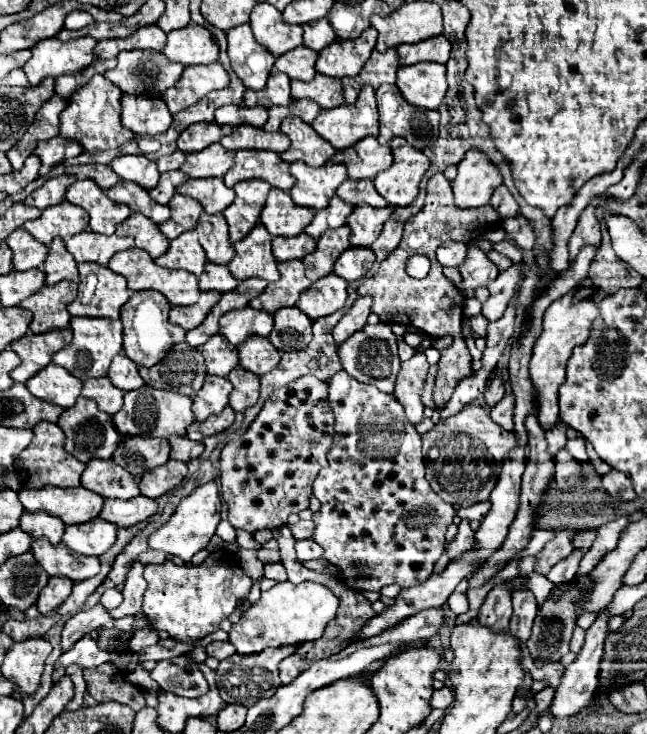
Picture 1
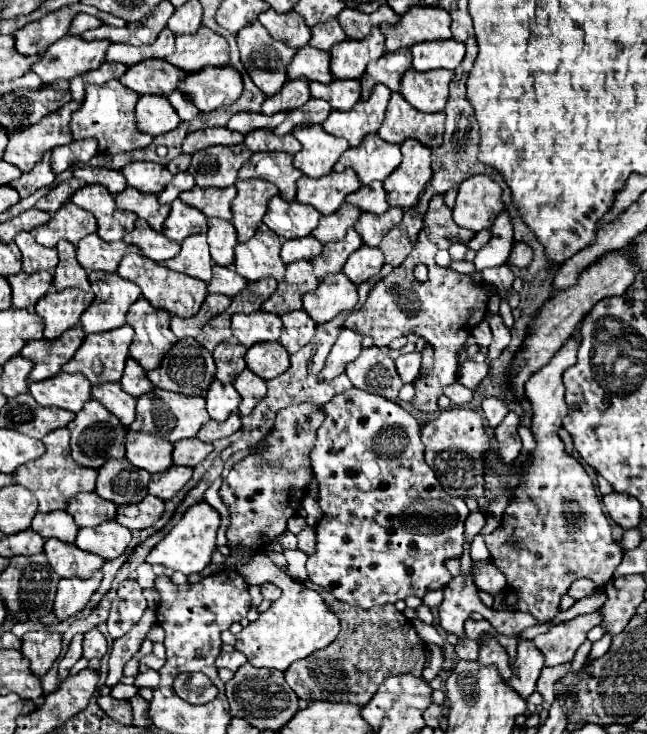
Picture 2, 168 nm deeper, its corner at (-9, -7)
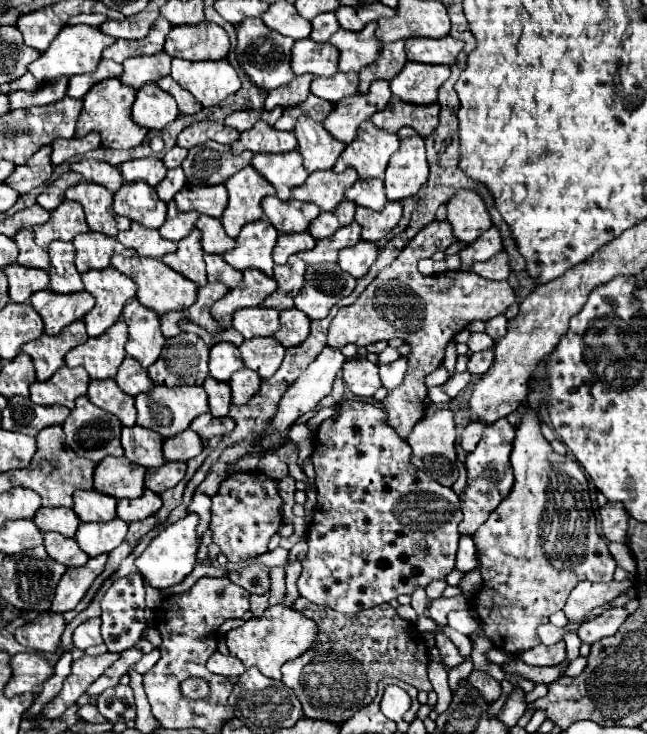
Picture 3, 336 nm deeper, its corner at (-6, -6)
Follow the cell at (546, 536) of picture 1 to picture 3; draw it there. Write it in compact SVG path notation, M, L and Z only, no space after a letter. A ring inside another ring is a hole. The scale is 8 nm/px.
M442 633L436 635L436 647L438 647L438 651L440 651L440 663L442 663L446 669L454 669L456 665L460 665L460 663L464 661L464 659L460 657L456 645L454 645L448 637L444 637Z

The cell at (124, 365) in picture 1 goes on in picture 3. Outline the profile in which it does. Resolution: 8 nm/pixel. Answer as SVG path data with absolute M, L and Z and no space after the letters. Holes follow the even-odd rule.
M130 355L124 357L116 375L116 383L124 393L132 397L136 397L138 393L150 391L154 387L154 381L146 375L146 369L142 369L142 365Z

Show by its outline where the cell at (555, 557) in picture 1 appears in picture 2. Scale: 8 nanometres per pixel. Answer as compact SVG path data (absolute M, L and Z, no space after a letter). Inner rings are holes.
M571 336L547 364L525 382L525 396L533 404L531 432L535 434L537 450L531 452L525 482L515 490L515 502L503 512L501 528L485 536L493 564L507 576L507 586L521 596L519 610L531 612L539 620L557 616L559 598L573 580L585 576L595 584L605 584L623 558L621 548L611 538L607 516L589 474L565 452L565 444L559 438L561 420L567 412L561 376L575 364L577 348L579 338ZM509 536L515 536L521 546L507 546Z

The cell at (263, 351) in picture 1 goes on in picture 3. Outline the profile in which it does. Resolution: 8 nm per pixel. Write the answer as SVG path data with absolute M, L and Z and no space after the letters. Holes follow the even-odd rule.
M274 337L246 339L240 345L240 353L242 353L244 365L256 371L264 379L274 375L284 359L284 347Z

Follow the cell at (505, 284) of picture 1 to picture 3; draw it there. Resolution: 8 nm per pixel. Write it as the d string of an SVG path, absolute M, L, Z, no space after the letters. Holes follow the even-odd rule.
M492 349L474 353L470 357L470 361L468 361L468 373L472 373L472 375L484 375L486 369L492 365L492 359L494 359L494 351Z

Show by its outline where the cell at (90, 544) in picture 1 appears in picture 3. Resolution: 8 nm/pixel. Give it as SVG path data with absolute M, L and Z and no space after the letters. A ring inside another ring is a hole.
M116 517L110 523L80 523L74 539L84 553L96 557L116 549L124 541L126 533L128 523Z

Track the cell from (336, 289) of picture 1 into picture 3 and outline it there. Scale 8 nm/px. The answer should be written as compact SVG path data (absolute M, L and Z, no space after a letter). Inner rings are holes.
M318 263L306 267L306 283L294 297L294 303L310 319L322 319L330 309L352 293L356 279L350 279L338 263Z

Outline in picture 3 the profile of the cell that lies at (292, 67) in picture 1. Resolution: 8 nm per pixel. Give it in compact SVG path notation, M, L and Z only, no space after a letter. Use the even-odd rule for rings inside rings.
M300 39L292 47L292 71L296 75L312 73L318 77L330 77L338 71L338 49L332 43Z

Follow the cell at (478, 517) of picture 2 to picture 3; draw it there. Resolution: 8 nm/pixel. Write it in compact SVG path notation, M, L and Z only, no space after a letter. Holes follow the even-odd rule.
M470 537L460 539L460 549L458 549L458 557L456 557L456 569L460 573L468 573L476 567L476 547L472 543Z

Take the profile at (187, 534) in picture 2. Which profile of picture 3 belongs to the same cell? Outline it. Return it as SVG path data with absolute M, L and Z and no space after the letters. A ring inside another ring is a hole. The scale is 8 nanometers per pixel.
M186 515L184 519L176 521L174 525L168 525L164 531L160 531L146 551L136 559L136 569L142 573L144 581L152 585L154 589L168 589L172 585L182 583L194 569L196 563L196 553L198 553L198 543L196 543L196 525L198 525L198 515Z

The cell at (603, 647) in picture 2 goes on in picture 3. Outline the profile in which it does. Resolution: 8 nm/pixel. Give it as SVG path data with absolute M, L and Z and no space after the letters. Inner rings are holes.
M577 657L575 660L571 661L565 671L563 672L562 676L569 676L575 677L580 675L586 666L587 659L583 657Z

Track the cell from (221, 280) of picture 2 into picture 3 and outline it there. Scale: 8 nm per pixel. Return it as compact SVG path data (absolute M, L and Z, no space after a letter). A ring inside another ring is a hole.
M204 255L206 271L208 271L208 283L224 283L226 287L234 289L242 281L242 273L234 271L222 257L218 255Z

